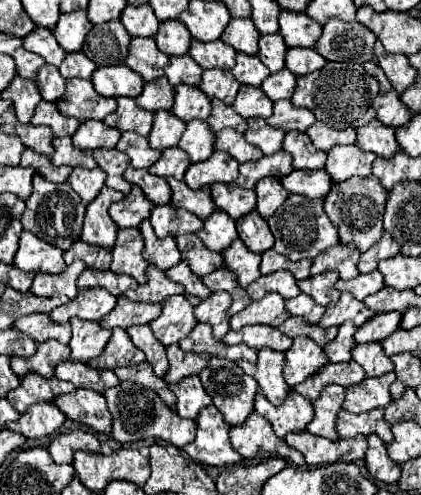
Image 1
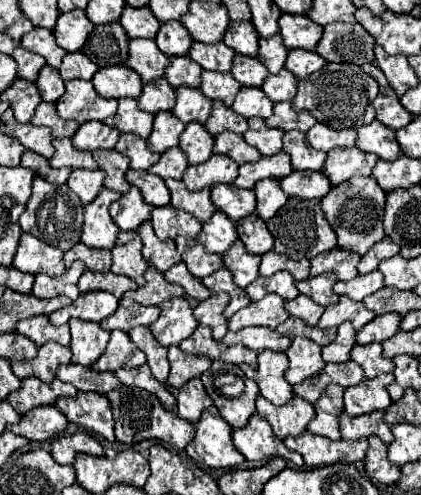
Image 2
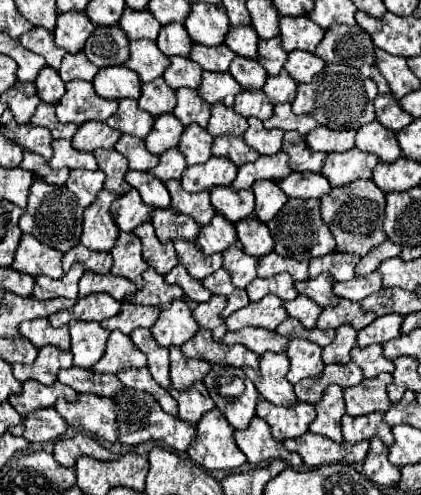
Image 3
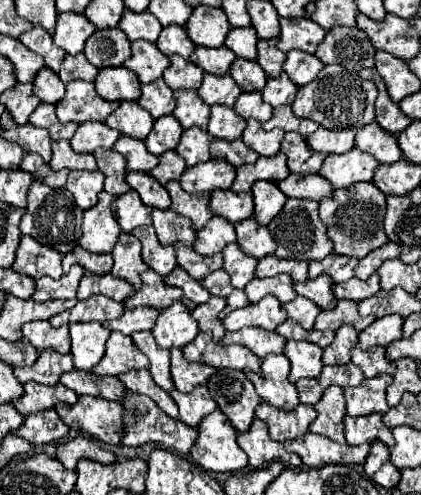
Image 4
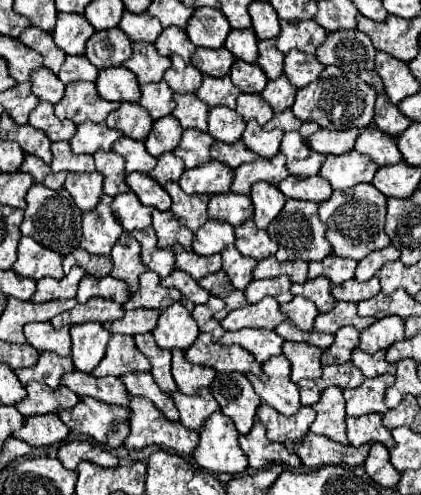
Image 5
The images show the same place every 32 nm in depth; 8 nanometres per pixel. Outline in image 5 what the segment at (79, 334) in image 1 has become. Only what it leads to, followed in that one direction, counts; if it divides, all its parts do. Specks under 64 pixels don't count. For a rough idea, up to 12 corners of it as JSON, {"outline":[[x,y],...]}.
{"outline":[[74,324],[72,360],[92,372],[106,354],[110,330],[102,324]]}

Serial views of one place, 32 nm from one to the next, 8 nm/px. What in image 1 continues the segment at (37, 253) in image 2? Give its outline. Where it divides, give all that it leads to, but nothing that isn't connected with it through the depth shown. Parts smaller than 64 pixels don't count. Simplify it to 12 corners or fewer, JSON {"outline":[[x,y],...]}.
{"outline":[[22,232],[14,264],[60,274],[62,250]]}

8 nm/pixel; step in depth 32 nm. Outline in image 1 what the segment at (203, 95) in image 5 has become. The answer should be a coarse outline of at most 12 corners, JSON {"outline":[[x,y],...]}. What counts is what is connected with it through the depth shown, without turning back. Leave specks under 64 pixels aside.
{"outline":[[208,68],[200,88],[232,104],[240,84],[226,68]]}

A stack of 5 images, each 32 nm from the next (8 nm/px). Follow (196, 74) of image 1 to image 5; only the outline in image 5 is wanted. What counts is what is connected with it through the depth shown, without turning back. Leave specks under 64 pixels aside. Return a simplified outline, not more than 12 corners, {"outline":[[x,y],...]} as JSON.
{"outline":[[172,56],[164,72],[166,84],[178,94],[196,92],[202,72]]}

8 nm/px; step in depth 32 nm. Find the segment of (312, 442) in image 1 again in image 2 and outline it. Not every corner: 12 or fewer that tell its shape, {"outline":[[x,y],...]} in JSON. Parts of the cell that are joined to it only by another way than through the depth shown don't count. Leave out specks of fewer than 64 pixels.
{"outline":[[310,432],[284,444],[308,466],[364,460],[368,440],[328,440]]}

